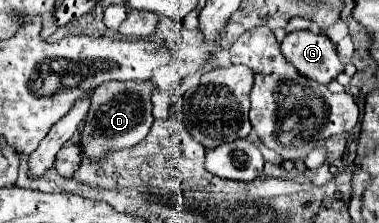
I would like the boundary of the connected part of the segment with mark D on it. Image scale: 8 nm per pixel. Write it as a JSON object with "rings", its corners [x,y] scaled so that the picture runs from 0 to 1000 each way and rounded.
{"rings":[[[303,359],[272,372],[259,399],[248,399],[232,534],[222,552],[222,587],[211,614],[216,686],[227,704],[264,713],[301,668],[327,668],[327,659],[348,659],[369,641],[391,605],[406,552],[401,453],[396,453],[401,399],[406,381],[396,363],[359,372],[359,363]]]}

